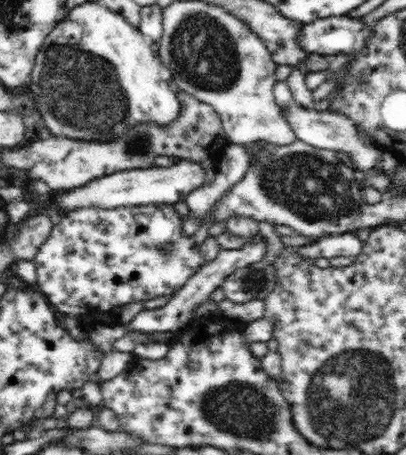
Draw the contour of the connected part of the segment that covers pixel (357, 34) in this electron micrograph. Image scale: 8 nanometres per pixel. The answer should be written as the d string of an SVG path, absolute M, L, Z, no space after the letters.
M329 16L303 24L298 43L312 54L354 54L366 46L366 38L372 34L373 24L362 17Z

